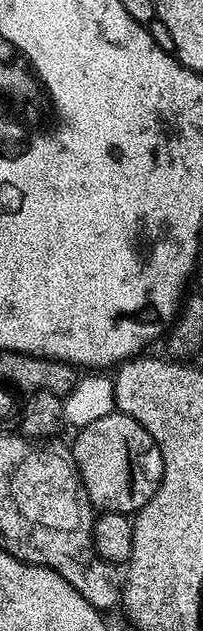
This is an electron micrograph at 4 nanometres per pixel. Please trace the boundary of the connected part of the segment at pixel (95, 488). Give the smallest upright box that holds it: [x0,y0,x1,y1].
[70,413,164,517]

